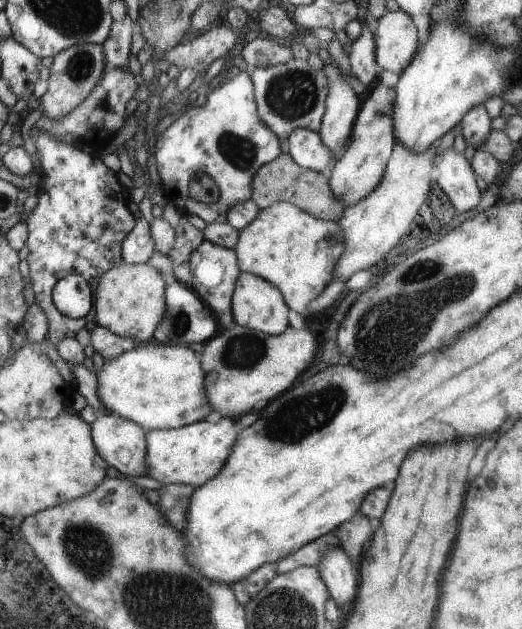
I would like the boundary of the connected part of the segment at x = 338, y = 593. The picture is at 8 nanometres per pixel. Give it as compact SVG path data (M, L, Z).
M343 547L330 550L318 565L336 605L349 605L357 595L354 563Z

